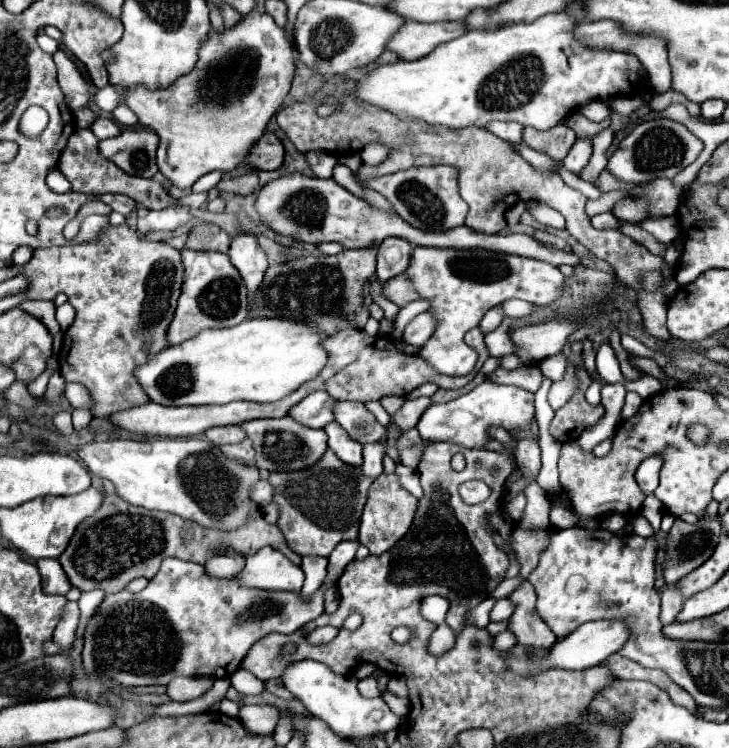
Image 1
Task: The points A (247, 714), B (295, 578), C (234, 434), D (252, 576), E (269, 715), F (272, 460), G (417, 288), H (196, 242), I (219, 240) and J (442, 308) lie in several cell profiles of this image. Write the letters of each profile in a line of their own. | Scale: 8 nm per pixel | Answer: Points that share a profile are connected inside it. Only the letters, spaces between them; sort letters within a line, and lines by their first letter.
A E
B D
C
F
G J
H I

